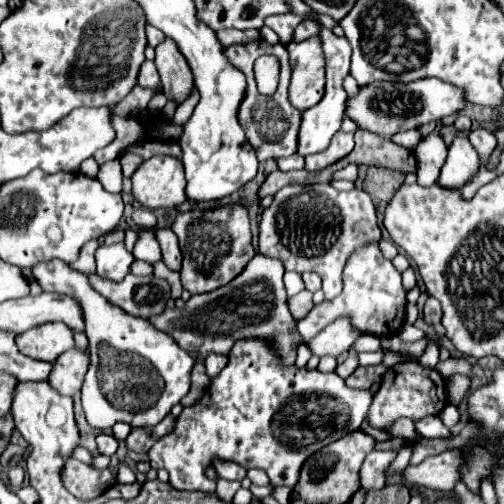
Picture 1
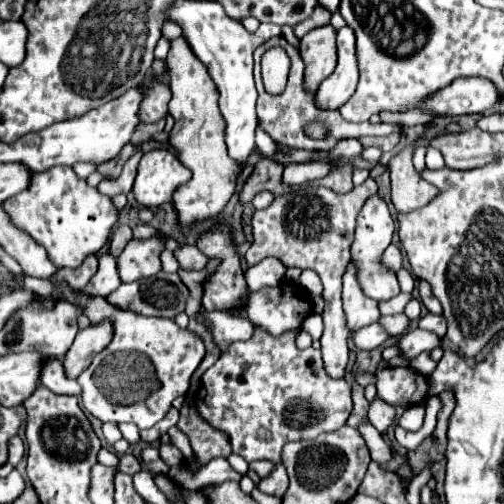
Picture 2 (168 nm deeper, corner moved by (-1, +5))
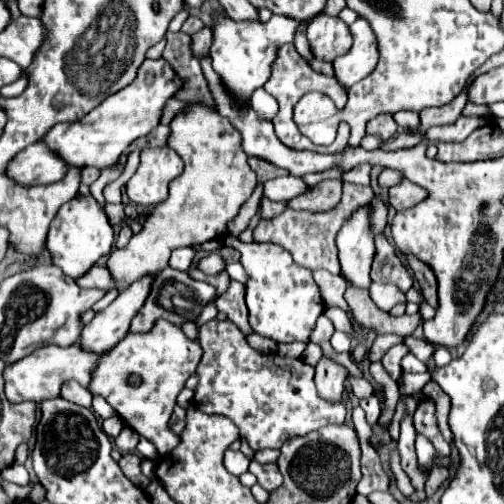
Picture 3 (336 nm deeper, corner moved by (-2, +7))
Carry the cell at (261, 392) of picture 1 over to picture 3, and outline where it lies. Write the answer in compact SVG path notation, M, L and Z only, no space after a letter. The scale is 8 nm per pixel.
M212 319L200 325L200 345L204 355L196 369L196 409L202 413L218 413L234 421L240 435L248 439L254 451L266 447L280 449L288 437L302 437L324 425L344 423L344 403L328 403L318 397L314 387L314 367L302 359L254 351L232 321Z

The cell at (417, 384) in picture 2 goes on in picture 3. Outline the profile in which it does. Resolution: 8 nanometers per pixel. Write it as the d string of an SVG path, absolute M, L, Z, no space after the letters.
M398 343L398 345L394 345L392 349L388 349L386 355L382 357L384 369L390 373L390 377L392 377L394 381L400 377L400 371L402 371L400 361L402 361L402 357L408 355L408 353L410 353L410 349L408 349L404 343Z

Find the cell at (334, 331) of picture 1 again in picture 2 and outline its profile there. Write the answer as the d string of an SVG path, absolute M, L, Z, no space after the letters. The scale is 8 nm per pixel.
M349 263L345 275L343 275L343 311L347 319L347 329L351 333L377 323L381 313L373 299L365 297L357 279L355 279L355 267Z

